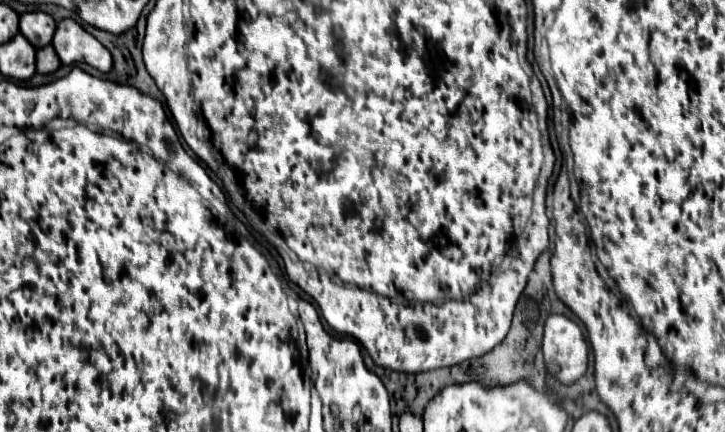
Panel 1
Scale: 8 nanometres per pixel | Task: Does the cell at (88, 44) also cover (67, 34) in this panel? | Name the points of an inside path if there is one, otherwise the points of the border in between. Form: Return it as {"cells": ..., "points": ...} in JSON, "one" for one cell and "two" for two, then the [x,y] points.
{"cells":"one","points":[[78,37]]}

